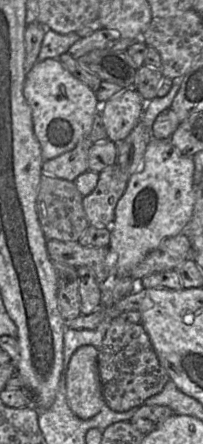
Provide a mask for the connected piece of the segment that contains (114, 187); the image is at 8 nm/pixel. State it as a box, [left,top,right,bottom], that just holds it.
[82,163,130,228]

